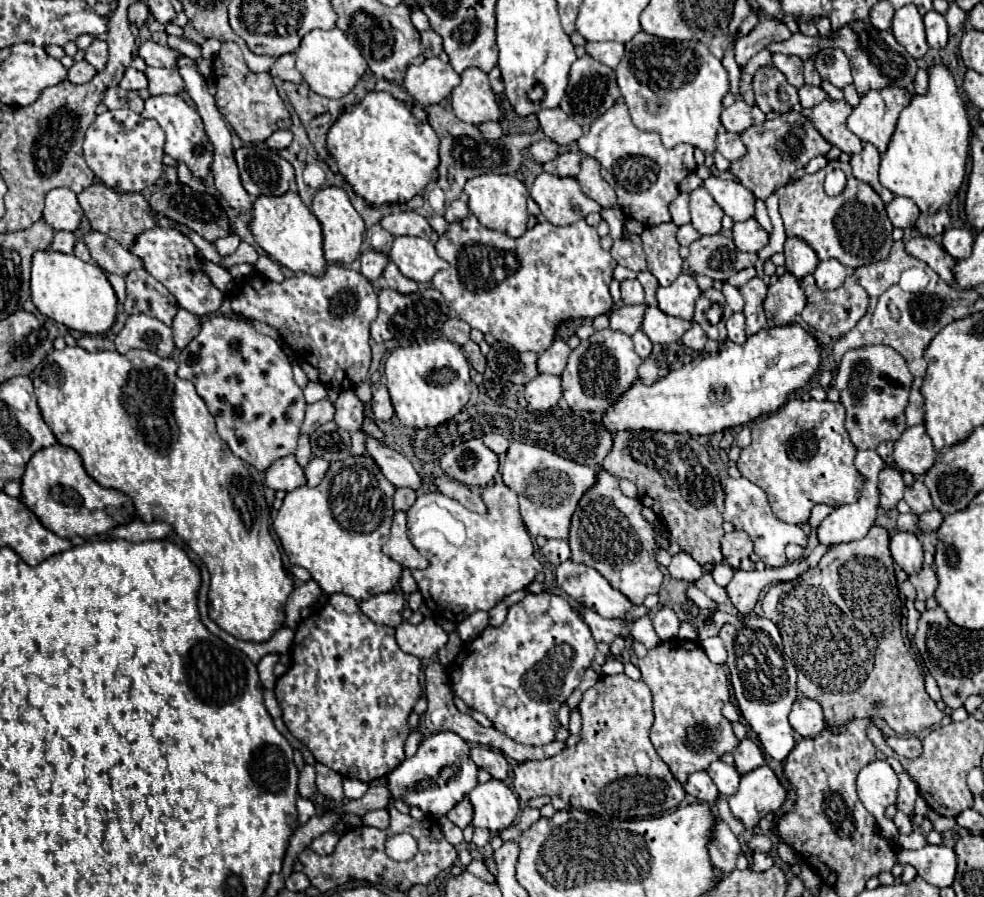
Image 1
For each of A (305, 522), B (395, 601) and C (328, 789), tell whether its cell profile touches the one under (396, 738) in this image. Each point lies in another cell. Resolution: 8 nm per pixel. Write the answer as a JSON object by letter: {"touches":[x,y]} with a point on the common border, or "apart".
{"A":{"touches":[345,594]},"B":{"touches":[372,620]},"C":{"touches":[332,769]}}

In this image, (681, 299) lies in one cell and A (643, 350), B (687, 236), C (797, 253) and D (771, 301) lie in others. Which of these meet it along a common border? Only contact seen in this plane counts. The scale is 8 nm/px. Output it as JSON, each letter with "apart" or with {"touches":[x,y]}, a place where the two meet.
{"A":"apart","B":"apart","C":"apart","D":"apart"}

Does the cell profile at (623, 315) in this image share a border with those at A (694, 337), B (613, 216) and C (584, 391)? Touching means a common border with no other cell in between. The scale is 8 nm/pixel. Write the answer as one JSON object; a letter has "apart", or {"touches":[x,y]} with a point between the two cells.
{"A":"apart","B":"apart","C":{"touches":[620,331]}}

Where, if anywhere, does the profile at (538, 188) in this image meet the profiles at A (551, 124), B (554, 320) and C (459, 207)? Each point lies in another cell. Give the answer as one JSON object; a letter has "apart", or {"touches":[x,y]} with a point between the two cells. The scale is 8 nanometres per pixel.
{"A":"apart","B":{"touches":[564,225]},"C":"apart"}

